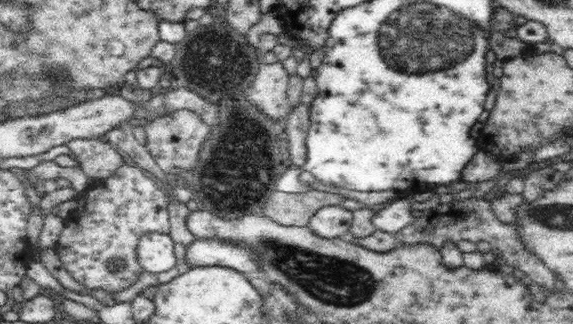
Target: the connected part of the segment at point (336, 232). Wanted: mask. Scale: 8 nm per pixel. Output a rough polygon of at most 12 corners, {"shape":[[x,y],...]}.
{"shape":[[323,206],[308,218],[312,233],[345,238],[352,212]]}

